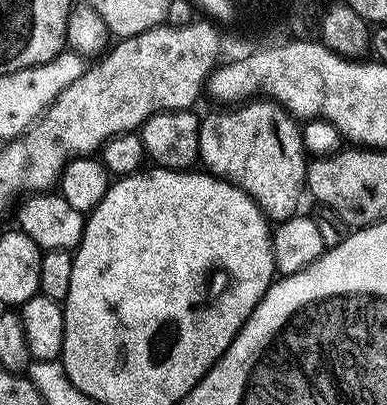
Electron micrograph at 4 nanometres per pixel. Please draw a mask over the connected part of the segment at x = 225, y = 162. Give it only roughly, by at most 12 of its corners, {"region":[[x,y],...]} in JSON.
{"region":[[280,103],[201,119],[204,170],[266,220],[298,214],[307,152]]}

